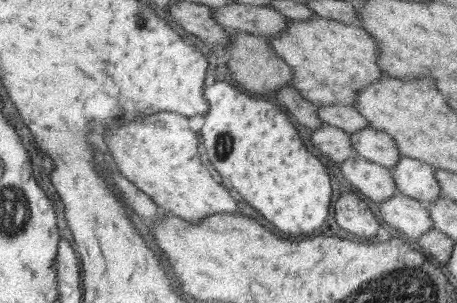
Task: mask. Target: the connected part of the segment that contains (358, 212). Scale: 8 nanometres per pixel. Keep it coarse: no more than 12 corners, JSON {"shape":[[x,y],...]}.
{"shape":[[347,189],[335,210],[341,230],[375,237],[377,218]]}

